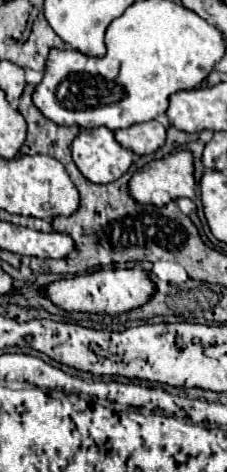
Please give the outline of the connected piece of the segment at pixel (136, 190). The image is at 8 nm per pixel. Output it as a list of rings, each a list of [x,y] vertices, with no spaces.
[[[175,151],[163,159],[149,161],[143,169],[139,169],[131,181],[129,181],[129,191],[139,203],[151,203],[157,207],[167,205],[169,201],[181,199],[181,197],[195,197],[195,165],[193,165],[193,153],[191,151]]]

